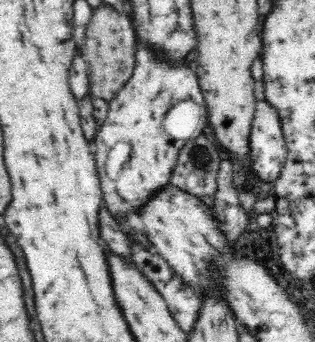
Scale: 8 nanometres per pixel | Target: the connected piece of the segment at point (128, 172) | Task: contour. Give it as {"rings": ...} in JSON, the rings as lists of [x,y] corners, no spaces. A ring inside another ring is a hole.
{"rings":[[[143,46],[138,48],[135,74],[108,103],[106,119],[97,126],[92,140],[104,206],[117,222],[131,214],[140,216],[155,195],[172,186],[179,152],[209,122],[207,101],[194,67],[167,68]]]}

